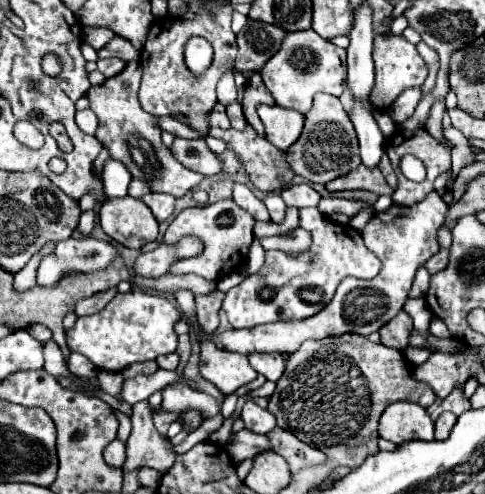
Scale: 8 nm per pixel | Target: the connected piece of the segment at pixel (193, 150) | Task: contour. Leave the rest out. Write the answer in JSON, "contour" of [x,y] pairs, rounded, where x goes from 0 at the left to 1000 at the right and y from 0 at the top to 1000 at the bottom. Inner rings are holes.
{"contour":[[[361,279],[353,308],[381,340],[398,348],[410,348],[419,356],[443,356],[456,348],[456,324],[427,300],[419,279],[406,283]]]}

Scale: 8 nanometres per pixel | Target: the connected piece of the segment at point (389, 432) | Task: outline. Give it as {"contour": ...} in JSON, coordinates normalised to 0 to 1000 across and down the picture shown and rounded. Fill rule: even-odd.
{"contour":[[[819,810],[790,834],[781,883],[814,899],[835,899],[835,891],[893,891],[893,850],[860,814]]]}

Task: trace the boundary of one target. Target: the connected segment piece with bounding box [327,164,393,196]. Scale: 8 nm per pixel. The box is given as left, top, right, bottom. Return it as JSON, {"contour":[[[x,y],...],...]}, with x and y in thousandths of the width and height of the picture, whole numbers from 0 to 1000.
{"contour":[[[748,332],[740,340],[732,340],[728,348],[682,364],[674,372],[674,385],[765,385],[773,393],[806,393],[810,385],[802,381],[802,372],[794,368],[790,352],[777,340],[753,340]]]}

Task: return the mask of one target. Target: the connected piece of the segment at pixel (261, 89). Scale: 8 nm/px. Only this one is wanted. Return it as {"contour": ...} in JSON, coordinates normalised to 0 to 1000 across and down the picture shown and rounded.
{"contour":[[[522,146],[518,158],[509,162],[505,186],[501,186],[501,231],[505,231],[509,247],[526,259],[526,267],[530,267],[534,275],[546,275],[542,251],[538,251],[538,243],[534,243],[534,235],[530,235],[530,211],[555,211],[555,215],[563,215],[567,202],[563,202],[563,194],[555,190],[555,182],[546,178],[534,146]]]}

